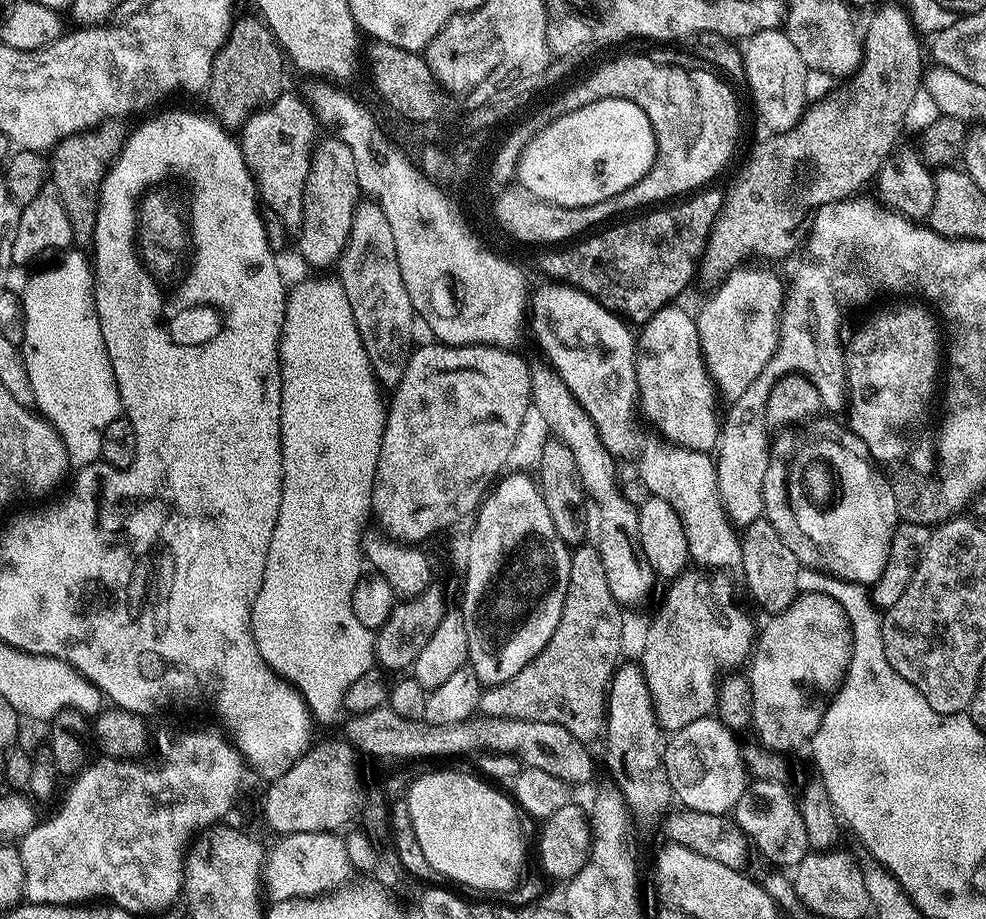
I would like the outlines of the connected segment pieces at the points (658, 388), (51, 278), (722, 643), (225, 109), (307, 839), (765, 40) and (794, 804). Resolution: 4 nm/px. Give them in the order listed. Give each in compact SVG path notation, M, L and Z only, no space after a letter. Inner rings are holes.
M676 307L658 310L639 329L636 341L638 408L643 419L645 416L667 443L711 453L720 439L722 423L718 412L716 416L718 393L704 365L693 313Z
M71 252L61 264L30 277L22 291L22 355L34 390L35 407L60 436L69 465L76 469L100 460L102 430L121 419L122 409L96 313L94 268L80 253Z
M685 570L671 581L664 605L644 632L638 663L656 720L671 734L713 715L718 691L716 660L740 664L754 648L752 620L732 605L732 584L724 574Z
M255 15L235 21L212 63L206 97L211 119L224 130L239 130L255 112L282 95L286 57L263 19ZM256 19L256 20L255 20ZM212 111L212 112L211 112ZM233 128L233 129L232 129Z
M335 832L281 835L276 845L267 849L262 867L262 888L269 901L289 900L292 897L317 897L331 889L336 879L349 867L345 841Z
M783 29L766 30L751 36L745 41L742 51L744 53L744 69L746 70L746 88L750 90L750 96L754 104L754 112L759 122L771 135L784 133L790 130L800 121L807 107L806 92L808 90L808 76L810 70L802 61L801 54L794 47L794 42L790 41L787 31Z
M753 779L745 787L742 798L738 798L734 809L736 825L746 833L749 841L764 851L765 858L772 866L779 866L784 870L795 869L810 851L806 838L806 822L802 820L797 797L794 792L792 796L788 786L778 780Z

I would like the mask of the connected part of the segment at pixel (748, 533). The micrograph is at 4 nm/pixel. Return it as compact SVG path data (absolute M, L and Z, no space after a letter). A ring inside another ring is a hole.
M763 518L743 525L739 537L742 548L739 571L744 572L744 584L748 587L753 602L758 607L765 608L768 614L786 610L801 595L797 583L801 565L794 550L790 550L790 546L782 542L778 530L774 530L774 526L770 526L770 522Z

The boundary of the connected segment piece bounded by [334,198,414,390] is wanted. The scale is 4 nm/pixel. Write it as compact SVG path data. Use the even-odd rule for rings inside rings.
M364 198L356 204L348 240L340 251L334 270L342 290L346 290L346 302L350 302L372 373L385 389L391 390L399 383L408 365L414 313L410 294L406 294L406 286L402 286L402 270L398 270L390 222L386 222L386 214L375 200Z

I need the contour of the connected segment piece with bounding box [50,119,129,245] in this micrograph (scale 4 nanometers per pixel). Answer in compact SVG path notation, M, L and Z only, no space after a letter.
M123 119L104 120L86 132L67 136L51 149L50 184L64 207L73 241L77 245L93 243L96 235L96 206L100 202L100 183L111 168L112 161L124 148L124 141L128 139L129 129L124 128L124 124Z

